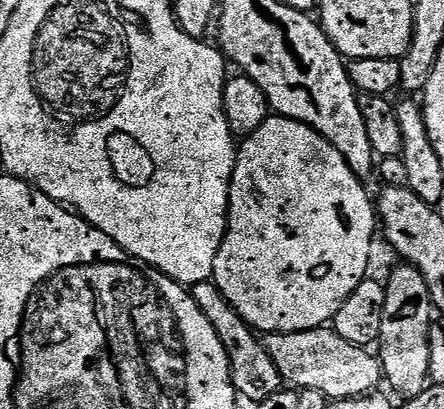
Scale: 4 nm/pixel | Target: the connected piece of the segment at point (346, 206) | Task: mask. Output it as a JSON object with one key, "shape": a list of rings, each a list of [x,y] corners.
{"shape":[[[273,114],[254,133],[250,133],[239,144],[236,153],[236,164],[232,174],[232,184],[228,194],[228,228],[224,234],[222,245],[218,249],[218,257],[214,261],[212,279],[216,288],[230,301],[230,305],[238,312],[249,327],[260,333],[279,333],[285,335],[291,331],[309,331],[315,327],[331,324],[336,318],[338,309],[342,309],[342,301],[358,289],[358,285],[369,274],[368,262],[372,259],[372,238],[378,235],[378,212],[374,206],[374,199],[369,188],[360,182],[359,177],[352,172],[350,165],[310,125],[299,123],[293,119],[286,119],[283,115]]]}

